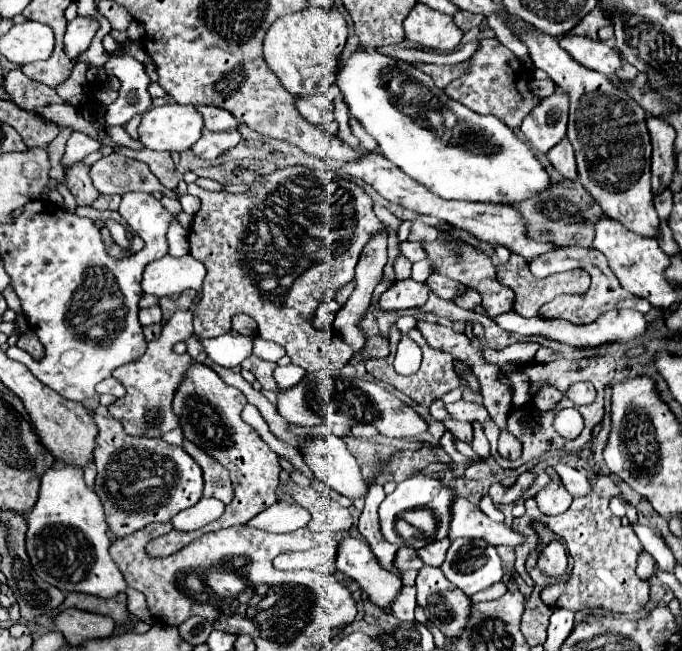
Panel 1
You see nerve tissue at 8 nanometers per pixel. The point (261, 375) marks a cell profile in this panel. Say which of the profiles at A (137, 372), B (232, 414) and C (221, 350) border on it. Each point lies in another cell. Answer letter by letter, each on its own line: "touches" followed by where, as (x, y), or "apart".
A: apart
B: apart
C: touches (245, 359)

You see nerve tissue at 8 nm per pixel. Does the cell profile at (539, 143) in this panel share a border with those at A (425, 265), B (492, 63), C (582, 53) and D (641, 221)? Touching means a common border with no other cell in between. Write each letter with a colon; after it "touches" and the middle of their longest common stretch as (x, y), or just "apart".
A: apart
B: touches (529, 112)
C: apart
D: touches (569, 106)

